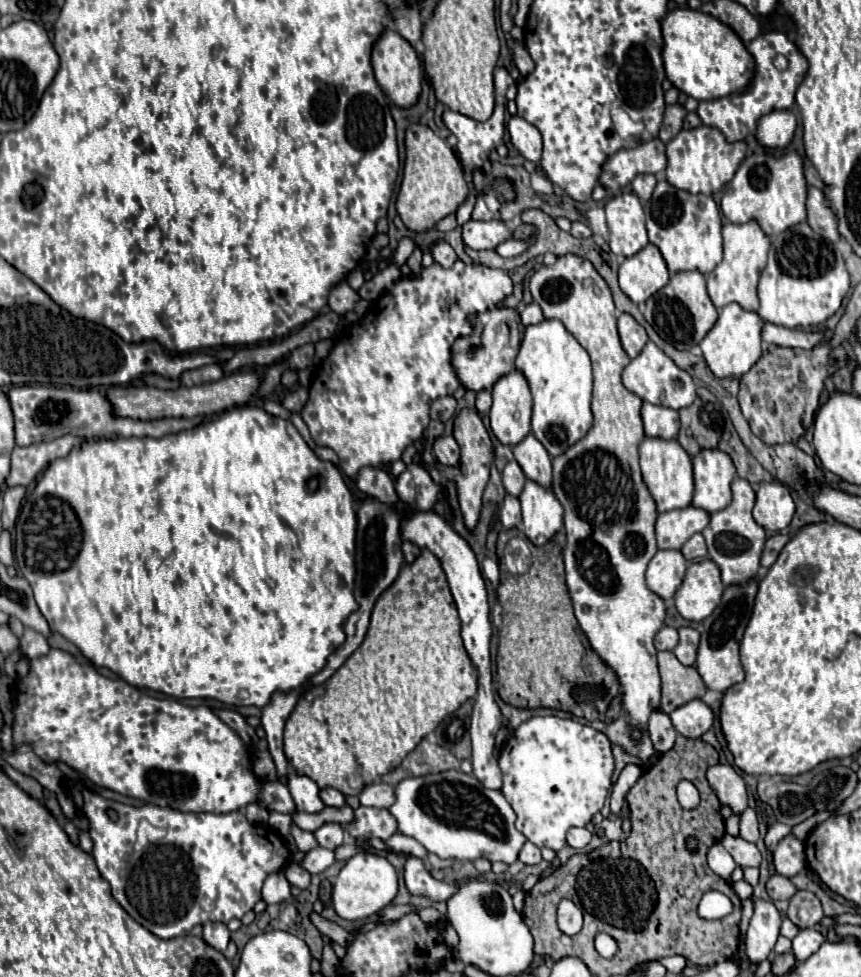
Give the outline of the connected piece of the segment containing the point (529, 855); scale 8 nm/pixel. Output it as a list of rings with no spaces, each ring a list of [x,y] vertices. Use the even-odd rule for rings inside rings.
[[[526,842],[524,848],[520,850],[520,856],[518,856],[520,862],[524,864],[540,864],[542,862],[542,856],[540,856],[540,848],[534,846],[532,842]]]

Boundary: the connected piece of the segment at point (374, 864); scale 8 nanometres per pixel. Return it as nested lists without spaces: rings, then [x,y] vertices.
[[[356,854],[346,862],[346,866],[340,870],[340,874],[338,874],[336,882],[334,882],[332,908],[344,920],[350,920],[350,922],[366,920],[366,918],[378,914],[388,904],[392,904],[396,892],[398,892],[396,870],[384,856]]]

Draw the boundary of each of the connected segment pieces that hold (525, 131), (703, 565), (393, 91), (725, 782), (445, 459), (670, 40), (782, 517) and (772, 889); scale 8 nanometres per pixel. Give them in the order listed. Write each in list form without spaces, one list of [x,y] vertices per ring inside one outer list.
[[[512,116],[508,122],[508,132],[512,138],[512,144],[516,146],[516,150],[532,162],[540,162],[540,154],[542,154],[542,136],[538,132],[538,128],[534,128],[532,124],[528,124],[524,118],[520,116]]]
[[[712,560],[692,562],[686,570],[682,586],[674,594],[676,608],[682,618],[702,622],[720,604],[722,592],[724,584],[720,580],[718,566]]]
[[[386,28],[372,48],[372,68],[376,74],[378,84],[388,92],[388,96],[398,106],[412,106],[420,94],[420,82],[422,82],[422,64],[416,54],[416,50],[410,46],[406,38],[402,38],[396,30]]]
[[[716,764],[708,768],[708,782],[720,798],[720,802],[724,806],[730,806],[732,814],[742,816],[742,812],[748,808],[748,794],[746,784],[736,774],[736,770],[728,764]]]
[[[440,436],[432,444],[432,452],[438,458],[438,462],[446,466],[456,466],[458,464],[458,444],[452,436]]]
[[[692,8],[668,12],[662,24],[662,60],[666,78],[686,96],[696,100],[714,100],[742,92],[754,76],[754,60],[738,36],[710,14]]]
[[[762,482],[756,490],[754,520],[766,530],[782,530],[790,524],[794,500],[790,488],[782,482]]]
[[[774,874],[766,882],[766,892],[772,900],[790,900],[796,894],[796,888],[786,876]]]

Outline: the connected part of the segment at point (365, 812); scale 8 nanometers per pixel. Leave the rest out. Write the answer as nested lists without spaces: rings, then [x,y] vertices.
[[[360,806],[356,810],[356,820],[346,824],[346,832],[354,838],[380,838],[386,840],[396,834],[396,820],[384,808],[366,808]]]

